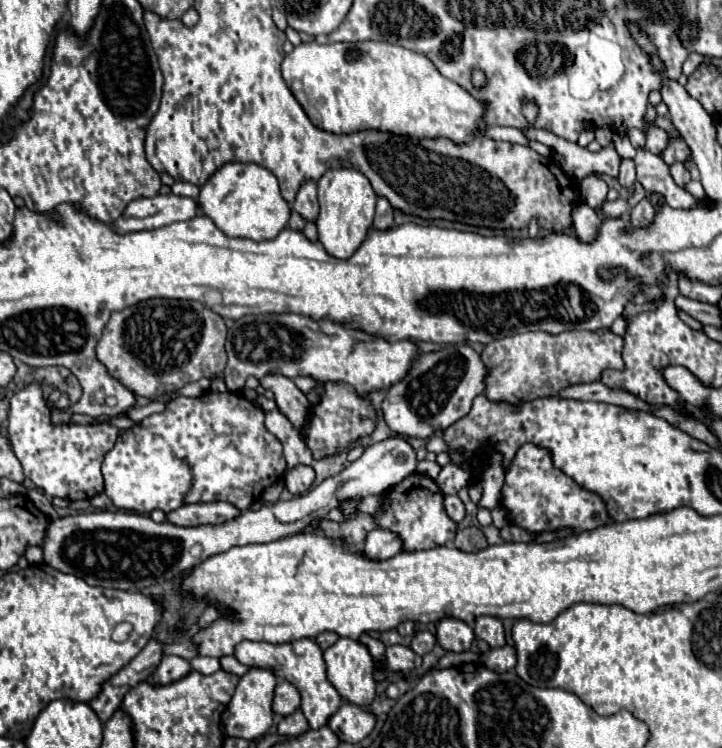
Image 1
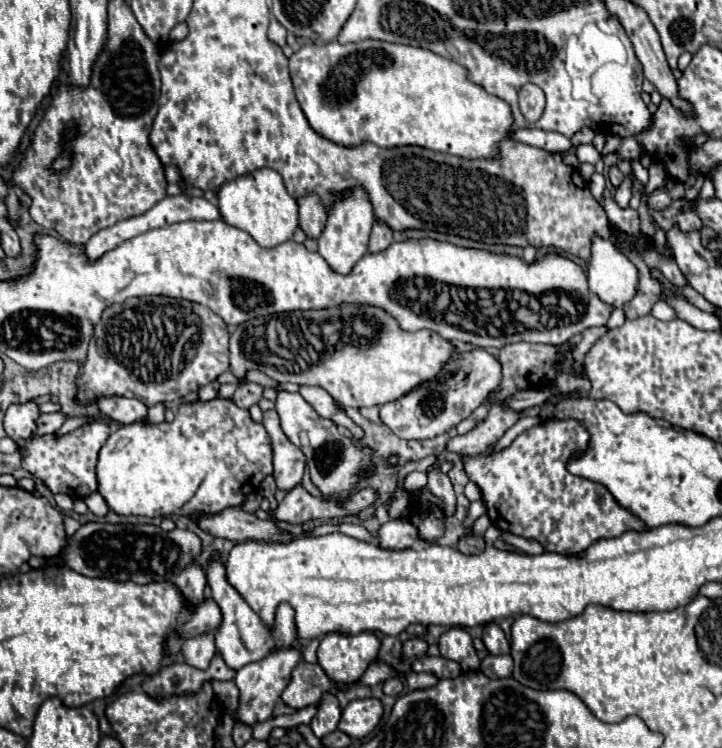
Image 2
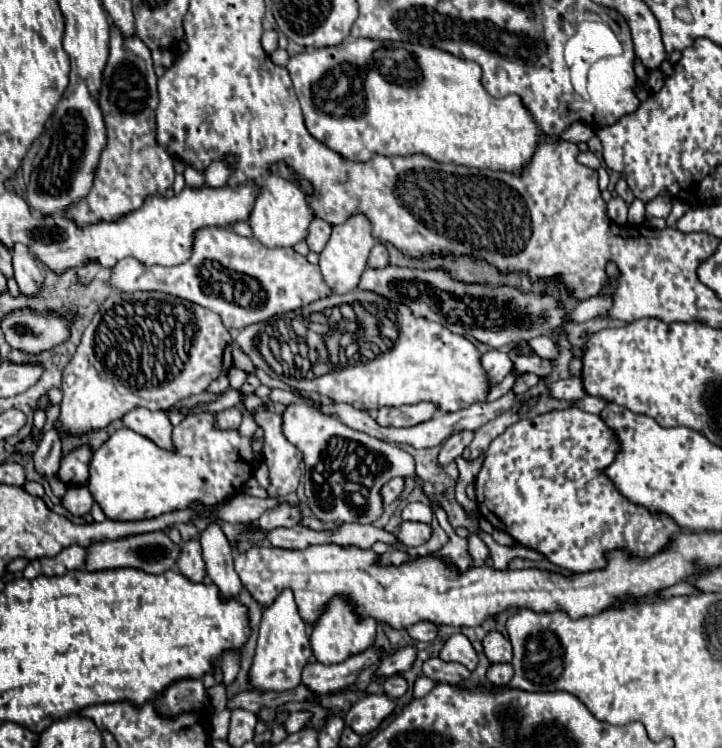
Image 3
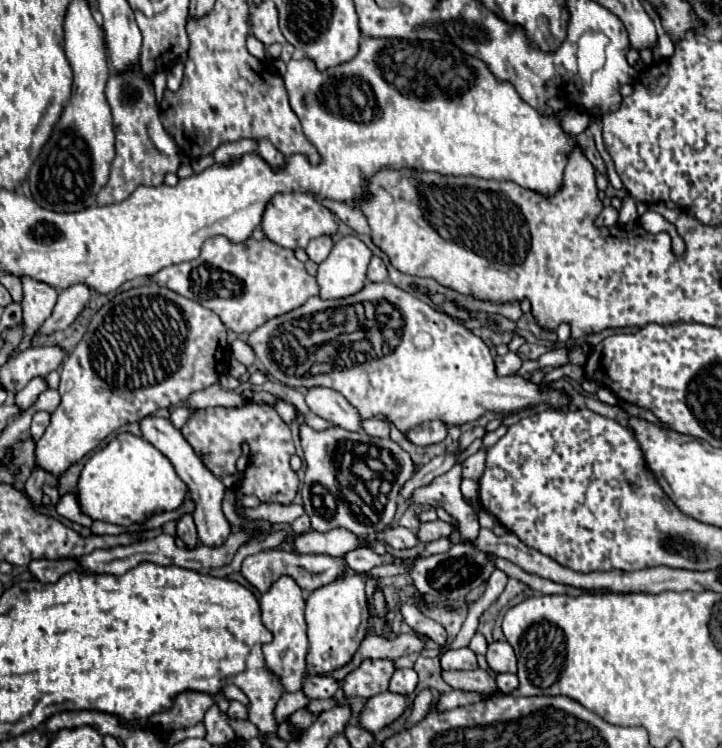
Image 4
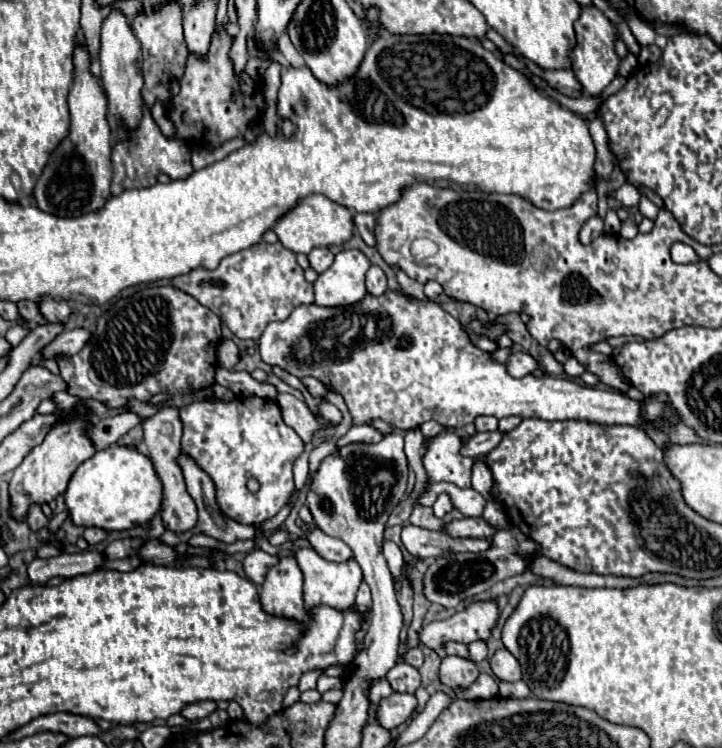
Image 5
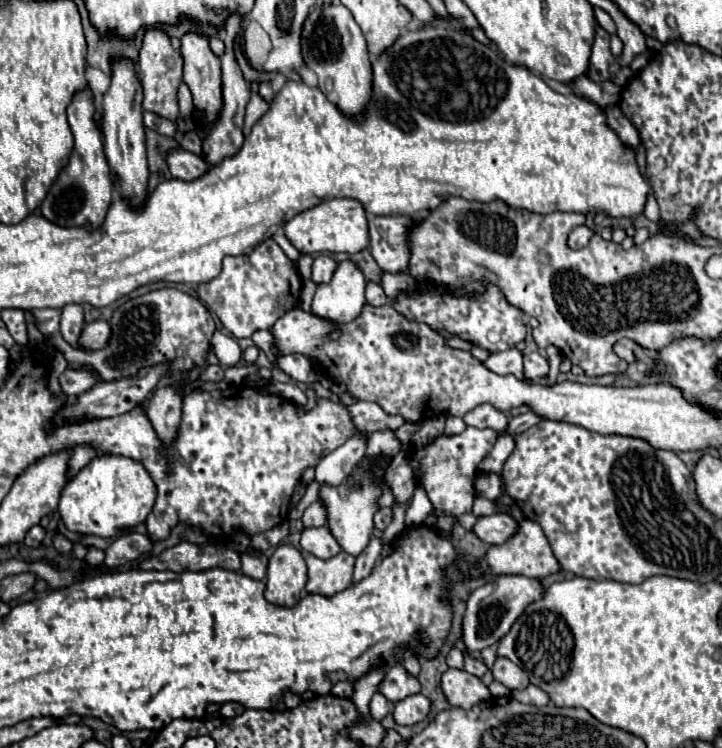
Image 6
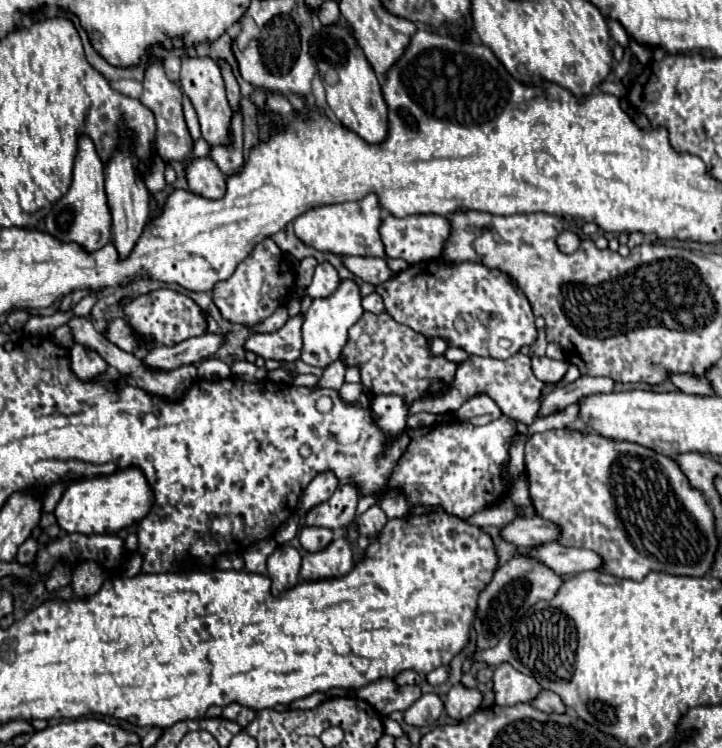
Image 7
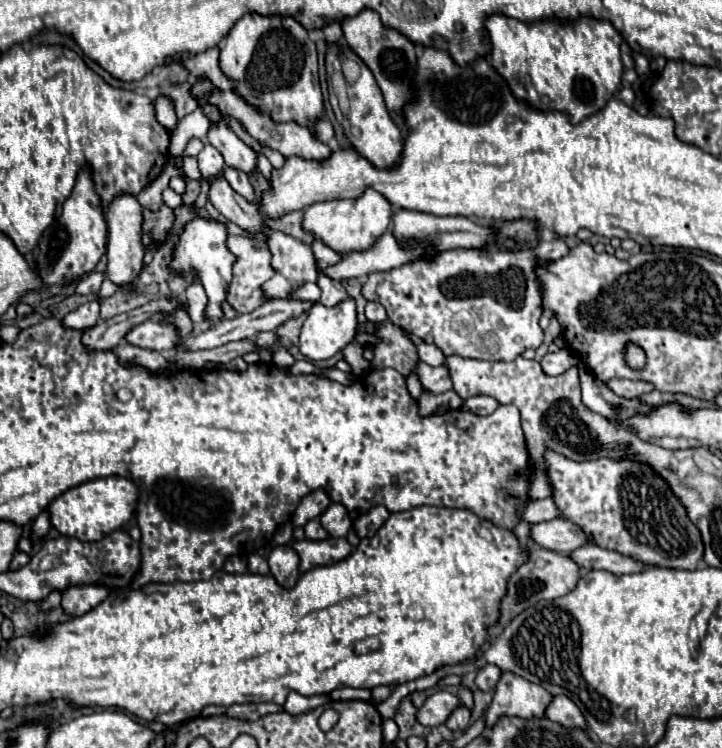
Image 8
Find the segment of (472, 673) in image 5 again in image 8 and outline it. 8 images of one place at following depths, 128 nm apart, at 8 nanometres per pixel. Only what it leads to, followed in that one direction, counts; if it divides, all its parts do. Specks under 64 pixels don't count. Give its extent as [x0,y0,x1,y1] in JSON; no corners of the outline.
[446,706,470,732]

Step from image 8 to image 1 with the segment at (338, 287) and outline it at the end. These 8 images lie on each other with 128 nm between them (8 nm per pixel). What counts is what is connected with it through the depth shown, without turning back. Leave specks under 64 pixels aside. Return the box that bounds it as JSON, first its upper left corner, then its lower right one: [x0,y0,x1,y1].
[292,182,320,222]

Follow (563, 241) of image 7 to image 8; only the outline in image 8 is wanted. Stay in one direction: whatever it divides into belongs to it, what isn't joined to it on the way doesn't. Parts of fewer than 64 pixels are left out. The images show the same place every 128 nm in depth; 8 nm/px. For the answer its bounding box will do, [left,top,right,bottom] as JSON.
[362,238,568,362]

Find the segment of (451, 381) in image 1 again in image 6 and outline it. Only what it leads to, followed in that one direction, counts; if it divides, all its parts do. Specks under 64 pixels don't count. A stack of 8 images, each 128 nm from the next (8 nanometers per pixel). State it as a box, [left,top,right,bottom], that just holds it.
[316,352,548,486]

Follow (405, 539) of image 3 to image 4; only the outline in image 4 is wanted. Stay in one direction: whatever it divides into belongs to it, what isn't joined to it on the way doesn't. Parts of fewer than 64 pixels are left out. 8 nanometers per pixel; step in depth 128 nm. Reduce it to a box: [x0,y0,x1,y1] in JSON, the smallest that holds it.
[418,520,458,544]

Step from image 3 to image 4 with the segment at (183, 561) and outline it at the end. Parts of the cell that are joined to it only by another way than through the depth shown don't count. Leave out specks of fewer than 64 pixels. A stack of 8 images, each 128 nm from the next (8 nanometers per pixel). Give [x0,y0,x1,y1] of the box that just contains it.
[176,514,198,548]

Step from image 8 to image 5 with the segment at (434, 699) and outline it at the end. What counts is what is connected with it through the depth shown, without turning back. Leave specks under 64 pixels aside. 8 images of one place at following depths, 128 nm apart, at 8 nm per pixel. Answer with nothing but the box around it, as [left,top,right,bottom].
[378,692,418,730]

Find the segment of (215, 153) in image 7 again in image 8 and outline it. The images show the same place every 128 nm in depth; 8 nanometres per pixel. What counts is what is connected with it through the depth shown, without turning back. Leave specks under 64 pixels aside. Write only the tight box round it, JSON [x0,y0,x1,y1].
[224,168,256,204]

